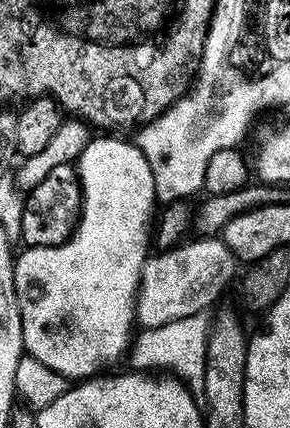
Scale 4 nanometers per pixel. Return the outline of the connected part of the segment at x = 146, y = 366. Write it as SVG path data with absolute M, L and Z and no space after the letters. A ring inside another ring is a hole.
M198 313L174 320L163 327L142 328L134 336L128 349L128 366L135 371L159 371L155 369L170 368L174 372L172 374L183 381L193 395L202 394L210 324L210 318L206 314Z

